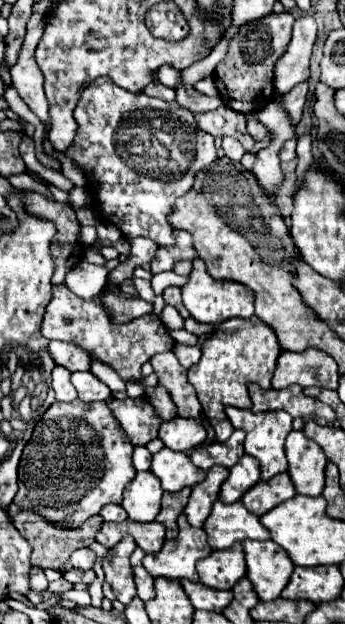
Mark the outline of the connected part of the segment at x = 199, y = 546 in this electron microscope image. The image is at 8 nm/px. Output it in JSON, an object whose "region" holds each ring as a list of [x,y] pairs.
{"region":[[[186,514],[178,516],[178,536],[174,540],[164,542],[162,550],[156,554],[146,554],[144,568],[152,578],[168,578],[180,580],[188,578],[198,582],[196,562],[208,556],[212,548],[208,548],[204,528],[194,528],[188,524]]]}

